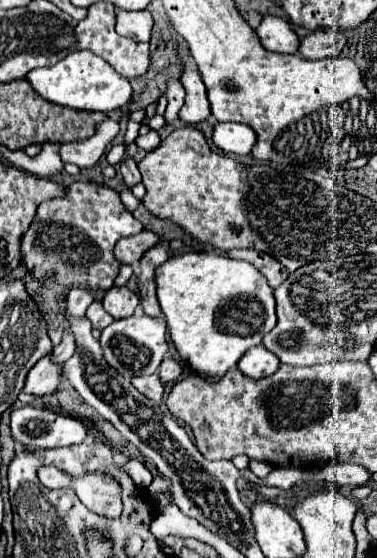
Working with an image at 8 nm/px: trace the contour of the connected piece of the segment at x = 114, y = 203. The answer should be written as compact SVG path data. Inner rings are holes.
M73 182L69 186L69 196L61 200L43 202L37 208L37 214L31 226L21 238L21 266L41 286L59 282L59 286L65 286L65 288L87 288L91 292L97 292L97 290L105 292L113 288L113 280L119 274L119 266L121 266L113 254L117 240L139 234L139 232L143 232L143 224L135 220L133 214L129 214L123 208L117 190L107 188L103 184L93 184L93 182Z

